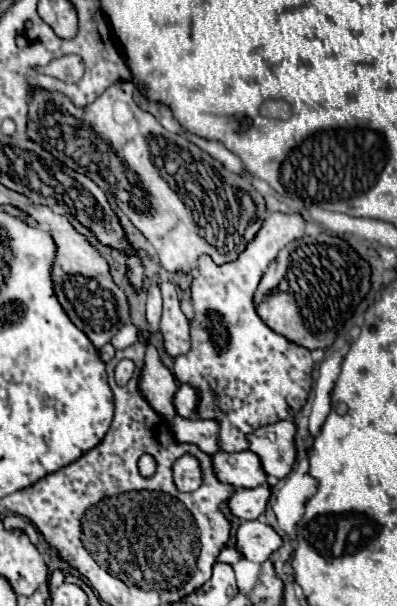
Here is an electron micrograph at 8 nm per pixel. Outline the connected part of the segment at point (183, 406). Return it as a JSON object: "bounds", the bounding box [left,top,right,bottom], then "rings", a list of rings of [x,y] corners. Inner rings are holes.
{"bounds":[174,384,198,418],"rings":[[[182,384],[174,396],[176,412],[183,418],[191,418],[198,410],[198,392],[190,388],[190,384]]]}

